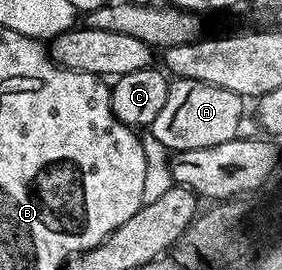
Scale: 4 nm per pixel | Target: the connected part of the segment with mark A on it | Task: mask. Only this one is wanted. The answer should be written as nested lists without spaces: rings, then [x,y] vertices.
[[[173,78],[168,84],[166,101],[154,117],[150,134],[164,147],[169,147],[169,152],[189,151],[190,149],[206,149],[214,145],[222,145],[226,141],[237,138],[241,134],[240,122],[244,119],[245,100],[238,93],[230,89],[218,89],[218,85],[206,85],[202,81]]]

